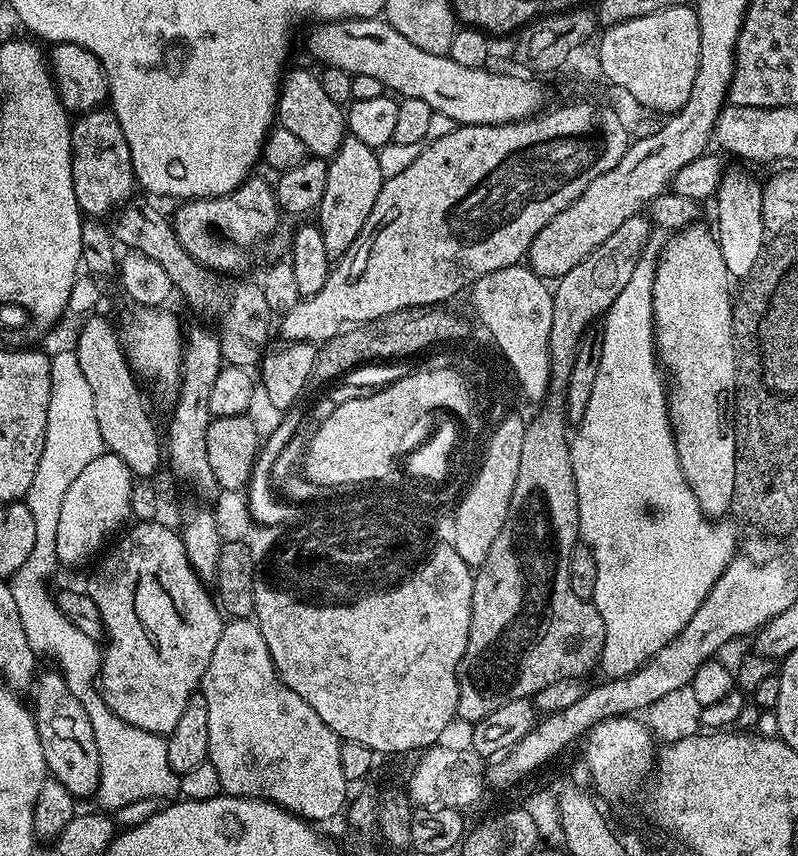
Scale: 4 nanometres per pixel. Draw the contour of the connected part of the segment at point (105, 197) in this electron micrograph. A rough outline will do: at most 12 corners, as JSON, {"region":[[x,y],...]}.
{"region":[[111,107],[72,125],[74,198],[88,218],[133,199],[126,134]]}

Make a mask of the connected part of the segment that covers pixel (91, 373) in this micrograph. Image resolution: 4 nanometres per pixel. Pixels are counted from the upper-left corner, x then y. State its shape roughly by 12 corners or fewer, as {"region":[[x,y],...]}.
{"region":[[89,315],[74,345],[105,449],[133,477],[162,468],[162,436],[121,335]]}

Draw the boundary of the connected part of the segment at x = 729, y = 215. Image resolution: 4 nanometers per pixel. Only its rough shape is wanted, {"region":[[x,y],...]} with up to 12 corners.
{"region":[[725,171],[714,232],[729,277],[765,255],[761,181]]}

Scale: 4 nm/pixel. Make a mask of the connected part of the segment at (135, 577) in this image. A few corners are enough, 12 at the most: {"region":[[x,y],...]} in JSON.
{"region":[[159,519],[86,592],[100,697],[167,737],[226,620]]}

